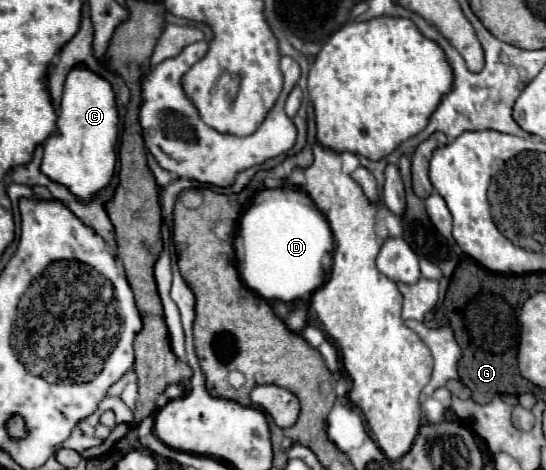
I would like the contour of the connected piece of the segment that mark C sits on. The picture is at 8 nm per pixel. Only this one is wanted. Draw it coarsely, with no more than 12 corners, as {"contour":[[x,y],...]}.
{"contour":[[82,65],[64,83],[42,173],[88,201],[114,175],[110,83]]}

